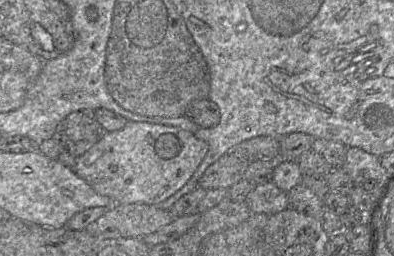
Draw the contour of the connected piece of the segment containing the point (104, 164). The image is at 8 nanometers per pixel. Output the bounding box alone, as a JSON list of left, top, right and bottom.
[74,122,208,204]

